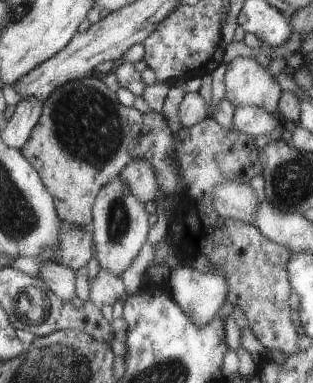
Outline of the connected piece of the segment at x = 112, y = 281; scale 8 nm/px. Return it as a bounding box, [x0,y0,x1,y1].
[89,268,129,308]

